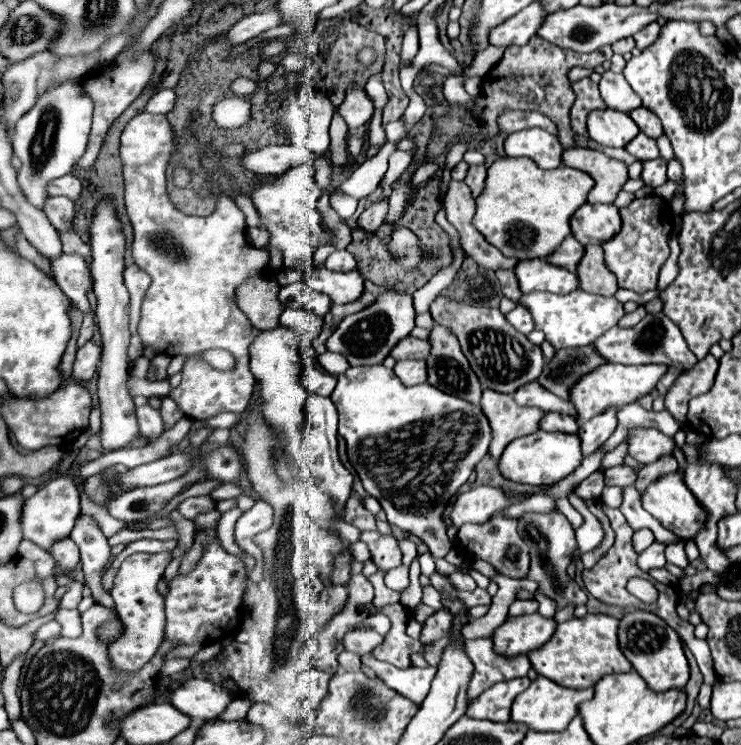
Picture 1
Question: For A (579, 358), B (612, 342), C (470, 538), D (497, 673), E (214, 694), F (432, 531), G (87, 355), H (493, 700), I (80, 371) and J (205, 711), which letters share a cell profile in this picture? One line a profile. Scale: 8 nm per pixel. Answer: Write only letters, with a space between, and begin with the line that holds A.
A
B
C
D
E J
F
G I
H

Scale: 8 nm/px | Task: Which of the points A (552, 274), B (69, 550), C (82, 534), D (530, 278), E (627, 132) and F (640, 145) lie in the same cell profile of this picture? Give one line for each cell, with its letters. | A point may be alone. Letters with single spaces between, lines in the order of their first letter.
A D
B
C
E
F

